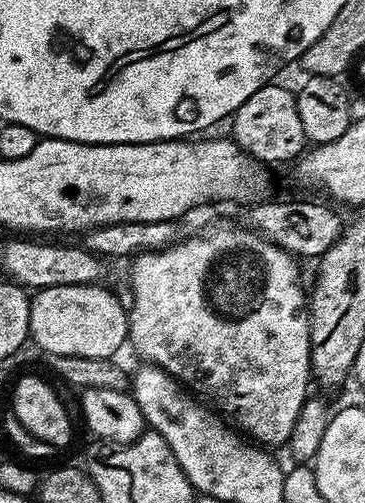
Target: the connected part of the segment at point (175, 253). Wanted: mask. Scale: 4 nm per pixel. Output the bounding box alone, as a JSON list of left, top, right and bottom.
[127,224,313,446]

